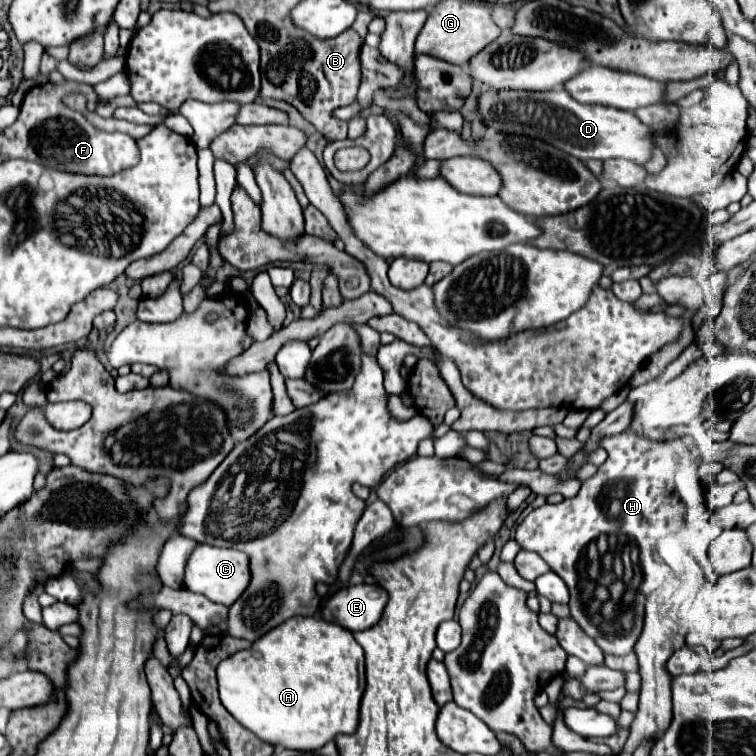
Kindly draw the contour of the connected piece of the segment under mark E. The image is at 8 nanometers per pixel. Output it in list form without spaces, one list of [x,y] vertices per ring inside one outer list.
[[[347,585],[321,603],[321,617],[349,631],[375,625],[387,603],[387,593],[377,585]]]

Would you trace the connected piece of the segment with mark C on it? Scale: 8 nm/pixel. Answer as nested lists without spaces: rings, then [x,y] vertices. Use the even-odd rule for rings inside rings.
[[[199,545],[185,565],[185,589],[201,593],[207,599],[231,607],[251,581],[249,557],[237,549],[221,549],[213,545]]]

